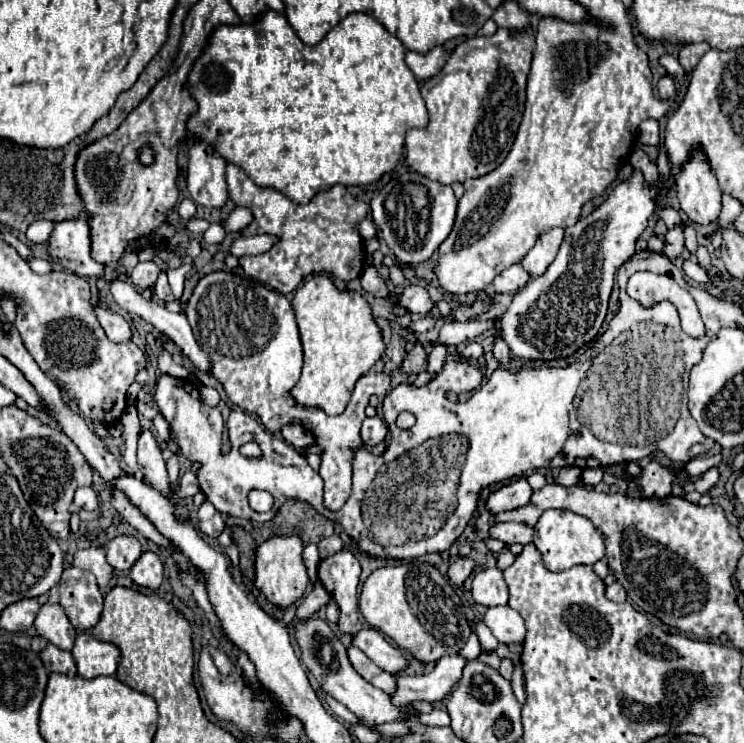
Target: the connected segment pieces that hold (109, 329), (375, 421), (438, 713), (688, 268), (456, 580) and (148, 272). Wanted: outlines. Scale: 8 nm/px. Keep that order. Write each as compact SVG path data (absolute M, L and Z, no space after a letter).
M94 306L94 314L96 314L100 326L104 328L106 336L112 342L126 342L126 340L130 340L130 336L132 336L130 326L120 314L116 314L116 312L108 310L108 308L102 308L102 306Z
M374 416L374 418L366 418L362 422L360 436L362 436L362 440L364 440L366 446L376 446L376 444L380 444L386 438L386 432L388 432L386 422L382 418Z
M434 708L430 714L420 716L420 722L424 722L426 726L450 726L448 712L440 710L440 708Z
M693 259L684 260L683 271L686 275L688 275L687 277L701 284L706 283L708 286L713 286L713 283L710 281L710 278L706 270L700 267L695 260Z
M458 558L456 562L450 564L450 568L448 568L448 578L450 578L452 584L462 586L464 580L472 574L472 570L474 570L474 560L472 560L472 558Z
M138 264L134 270L132 270L132 284L138 288L138 290L146 290L146 288L152 288L156 278L160 274L160 268L156 264Z

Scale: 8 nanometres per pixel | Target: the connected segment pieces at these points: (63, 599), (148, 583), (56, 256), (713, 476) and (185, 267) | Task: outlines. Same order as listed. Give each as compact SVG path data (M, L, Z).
M68 564L62 572L58 592L60 606L64 608L66 618L76 628L76 632L86 632L98 624L104 596L92 572Z
M144 552L138 558L138 562L132 566L130 578L132 578L134 584L138 584L142 588L156 590L162 584L162 578L164 578L164 570L162 570L162 562L160 562L158 554Z
M86 212L74 220L62 220L54 224L54 230L46 242L48 258L64 270L78 276L104 276L104 264L90 256L90 226Z
M710 468L702 478L698 478L698 480L694 480L694 482L686 482L686 484L682 484L682 488L684 488L684 492L690 492L690 490L698 490L698 492L708 492L716 482L718 482L718 478L720 478L720 472L718 472L718 468Z
M183 264L180 267L167 272L168 282L176 299L180 299L183 294L186 274L191 270L193 264Z

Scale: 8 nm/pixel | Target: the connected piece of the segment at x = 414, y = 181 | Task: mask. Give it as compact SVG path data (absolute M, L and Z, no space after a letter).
M416 172L396 174L380 192L372 198L370 210L372 218L382 232L384 242L392 250L398 262L416 266L432 258L438 246L448 238L454 216L456 216L458 200L452 194L450 186L440 186Z

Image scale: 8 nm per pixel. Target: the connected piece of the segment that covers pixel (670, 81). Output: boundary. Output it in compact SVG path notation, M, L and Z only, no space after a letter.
M666 74L666 76L662 76L662 78L658 80L656 88L658 88L658 94L660 94L660 98L662 98L662 100L668 100L668 98L672 98L672 96L674 96L674 92L676 92L674 78L670 78L668 74Z

